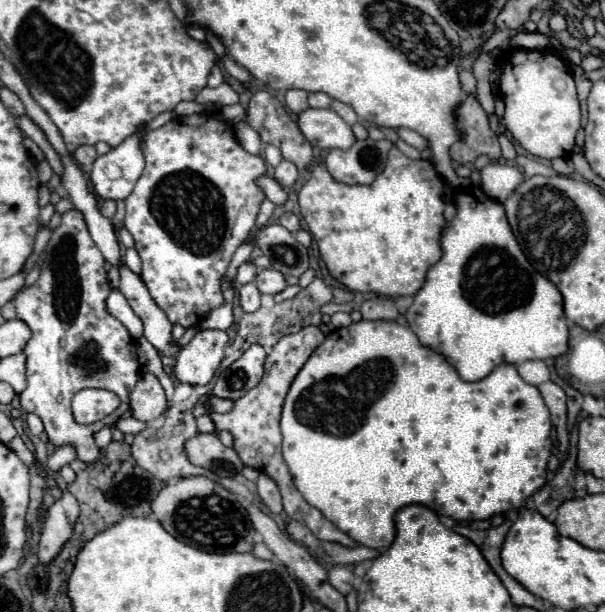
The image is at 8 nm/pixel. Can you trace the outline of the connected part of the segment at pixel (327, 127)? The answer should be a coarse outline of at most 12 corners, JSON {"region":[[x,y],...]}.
{"region":[[330,108],[298,114],[304,138],[320,150],[346,150],[352,128]]}

